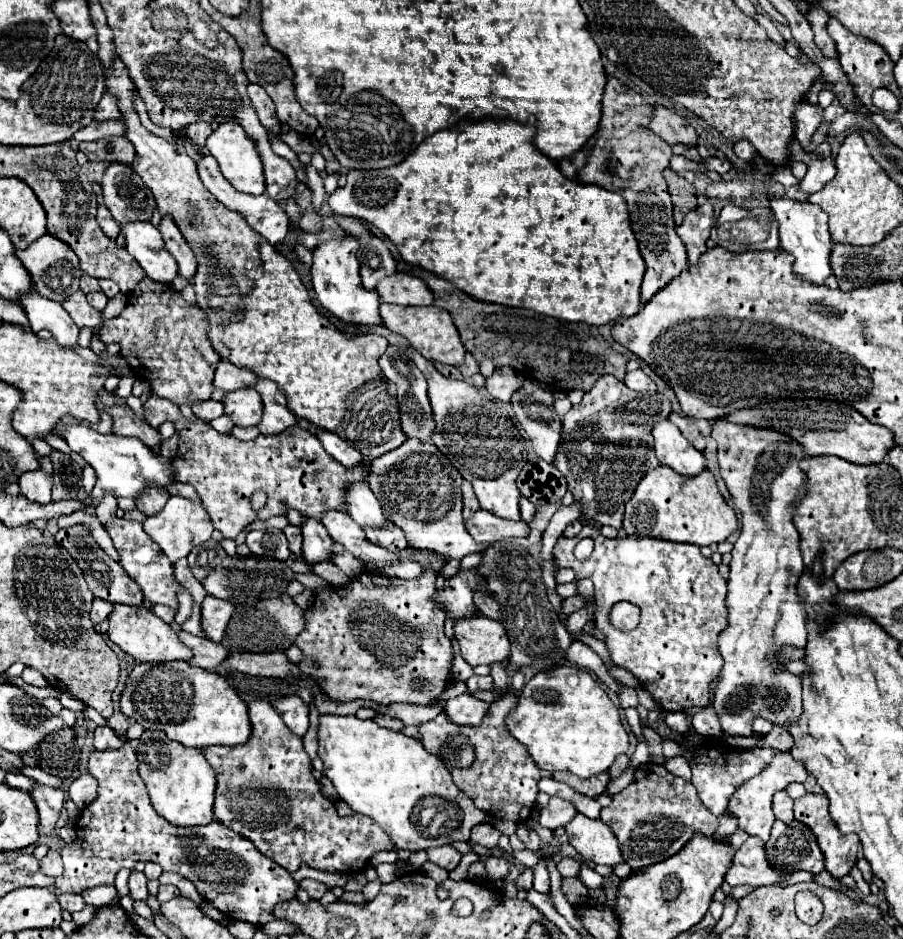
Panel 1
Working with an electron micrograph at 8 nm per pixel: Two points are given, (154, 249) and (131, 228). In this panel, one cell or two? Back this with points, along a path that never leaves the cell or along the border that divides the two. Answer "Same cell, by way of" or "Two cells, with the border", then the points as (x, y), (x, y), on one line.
Same cell, by way of (154, 248)

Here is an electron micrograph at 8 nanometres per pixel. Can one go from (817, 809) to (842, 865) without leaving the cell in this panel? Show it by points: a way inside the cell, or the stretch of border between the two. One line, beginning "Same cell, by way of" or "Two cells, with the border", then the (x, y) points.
Same cell, by way of (834, 846), (834, 860)

